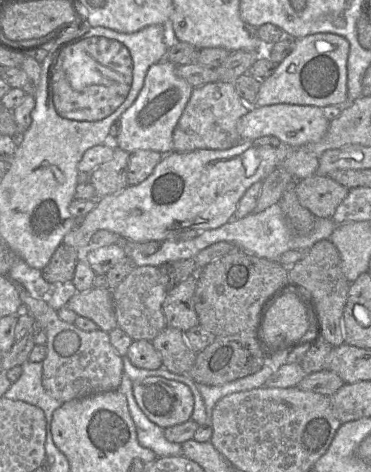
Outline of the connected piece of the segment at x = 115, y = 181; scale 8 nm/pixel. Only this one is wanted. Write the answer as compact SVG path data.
M116 147L111 160L90 172L90 183L95 188L96 199L115 194L128 186L127 165L130 153Z

